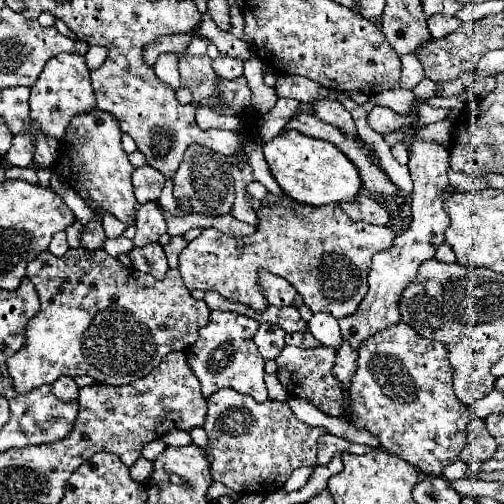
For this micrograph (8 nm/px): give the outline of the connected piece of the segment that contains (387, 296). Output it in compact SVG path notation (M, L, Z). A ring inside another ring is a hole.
M415 134L411 138L411 156L409 156L409 172L413 178L413 222L407 232L395 238L395 246L373 256L371 272L369 272L369 292L361 300L355 314L341 318L341 334L343 340L351 344L353 350L359 344L373 336L375 332L397 324L399 318L399 298L403 290L417 278L417 270L425 260L431 260L437 248L445 242L445 230L449 226L449 214L443 208L443 194L449 184L447 180L447 166L449 166L449 152L441 144L427 144L421 142Z

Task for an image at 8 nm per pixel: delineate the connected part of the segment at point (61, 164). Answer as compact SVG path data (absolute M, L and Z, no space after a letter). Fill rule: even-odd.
M99 108L75 116L67 128L65 138L59 144L57 170L63 180L85 200L95 202L103 210L111 212L123 222L135 222L135 196L131 186L133 164L127 158L127 152L121 146L121 128L117 120Z

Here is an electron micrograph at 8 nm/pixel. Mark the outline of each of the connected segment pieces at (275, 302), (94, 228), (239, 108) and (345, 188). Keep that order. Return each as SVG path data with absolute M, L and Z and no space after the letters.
M259 272L259 282L261 282L263 294L271 306L291 306L297 298L297 290L287 280L283 280L275 274Z
M95 217L89 222L89 226L85 228L83 236L81 236L81 246L89 248L89 250L103 249L106 240L105 233L102 233L101 217Z
M239 76L233 82L221 80L219 82L219 92L221 92L221 98L225 102L225 110L223 110L223 106L213 108L219 114L237 116L237 114L241 114L243 110L247 110L251 106L251 90L247 86L247 78L245 76Z
M289 130L265 142L263 154L275 180L295 202L311 206L323 206L341 200L347 202L353 200L361 190L361 174L357 166L351 164L351 160L331 142L309 138L297 130Z

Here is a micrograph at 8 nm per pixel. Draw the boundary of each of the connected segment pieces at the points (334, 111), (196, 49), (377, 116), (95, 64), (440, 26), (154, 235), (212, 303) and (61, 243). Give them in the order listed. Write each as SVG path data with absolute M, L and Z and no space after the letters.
M319 100L319 102L315 102L315 116L319 116L323 122L333 124L343 134L347 134L347 136L355 138L357 142L361 142L361 138L357 134L357 126L355 126L351 114L345 110L343 104L331 102L331 100Z
M195 38L189 46L187 46L187 50L183 50L183 52L177 52L179 54L179 58L181 56L193 56L193 54L205 54L205 50L207 50L207 44L201 40L201 38Z
M375 106L369 116L367 116L367 122L369 126L375 130L375 132L395 132L403 126L411 126L411 124L417 124L419 122L419 116L413 112L411 116L401 116L397 112L393 112L391 108L385 108L385 106Z
M91 46L85 54L85 64L89 70L93 68L99 68L107 58L107 48L105 46Z
M435 14L435 16L431 16L427 20L427 24L429 24L429 32L431 32L433 38L443 38L443 36L451 34L453 30L457 30L463 22L459 18L455 18L455 16L447 18L445 14Z
M145 202L137 212L137 234L133 238L135 246L147 246L157 242L161 234L167 232L167 222L163 216L163 208L159 202Z
M205 292L205 302L211 310L237 310L237 304L223 298L219 292Z
M57 232L57 234L53 236L51 244L49 244L49 252L55 254L55 256L61 256L61 254L65 254L67 250L69 250L69 244L67 244L67 240L65 240L65 232Z

